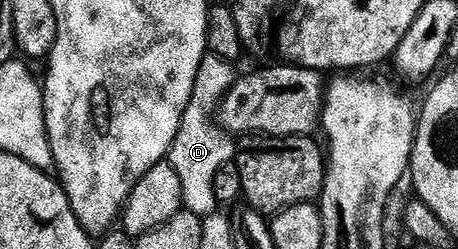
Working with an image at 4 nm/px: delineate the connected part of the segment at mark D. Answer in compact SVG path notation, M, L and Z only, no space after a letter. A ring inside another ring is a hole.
M212 54L205 55L203 62L199 66L199 74L195 78L193 97L187 106L187 110L183 114L181 129L175 138L175 142L169 147L167 163L175 170L175 174L179 174L179 186L183 186L183 198L181 199L181 203L184 211L194 212L196 216L202 218L214 215L214 213L218 211L219 203L215 198L215 176L225 163L231 163L235 160L239 151L238 145L236 143L233 145L232 142L229 141L232 139L230 139L220 127L215 126L214 120L215 113L218 111L221 101L224 100L226 94L233 89L233 81L235 79L233 68L234 65L230 63L230 61Z

